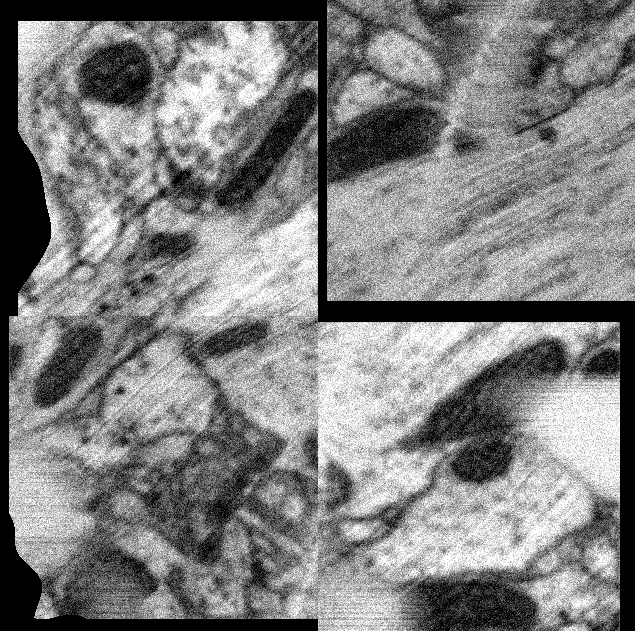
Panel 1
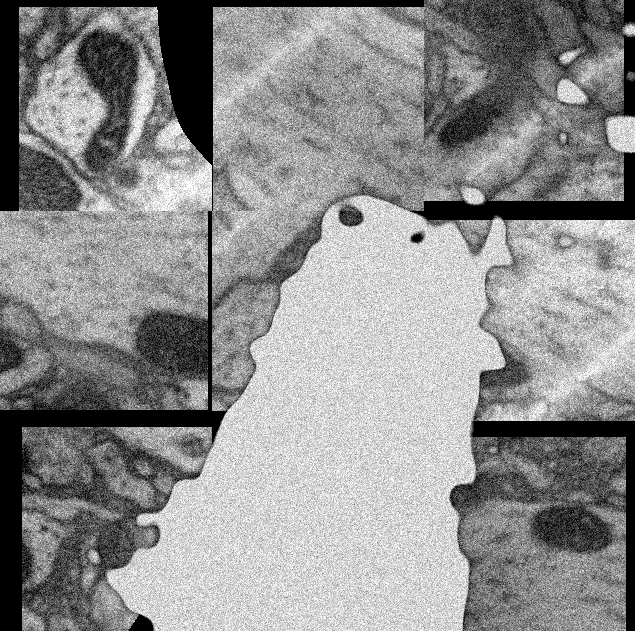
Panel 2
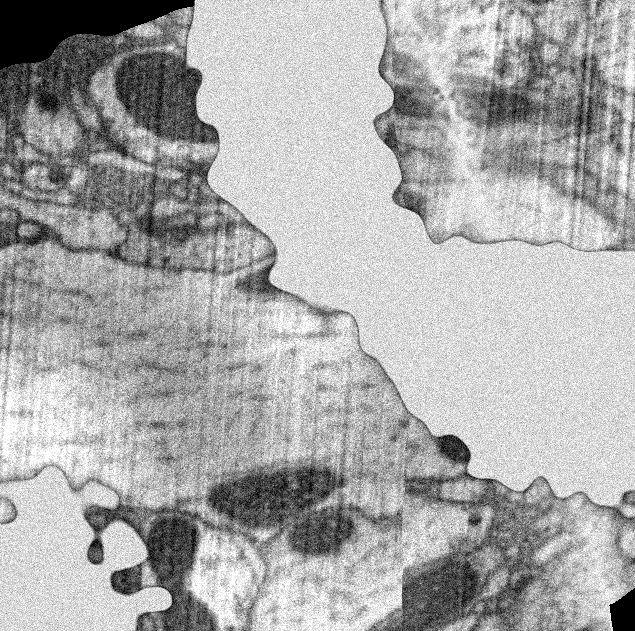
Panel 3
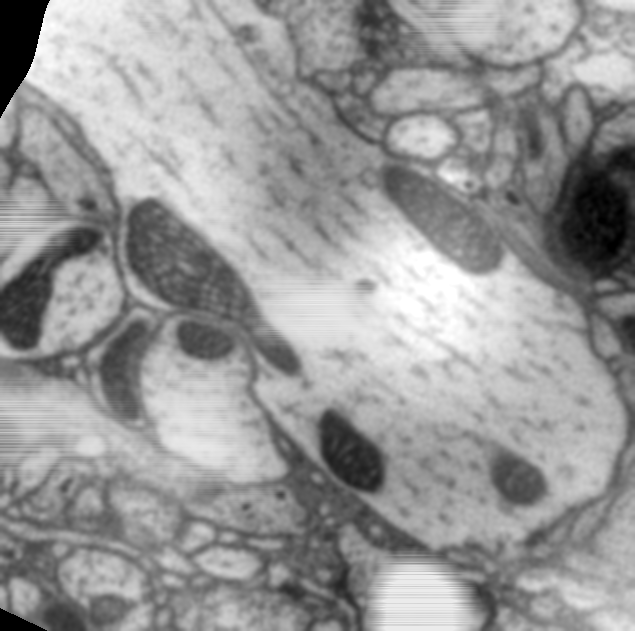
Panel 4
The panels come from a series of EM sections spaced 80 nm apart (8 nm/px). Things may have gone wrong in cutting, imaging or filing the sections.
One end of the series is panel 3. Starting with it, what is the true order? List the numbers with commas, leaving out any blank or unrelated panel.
3, 1, 2, 4

